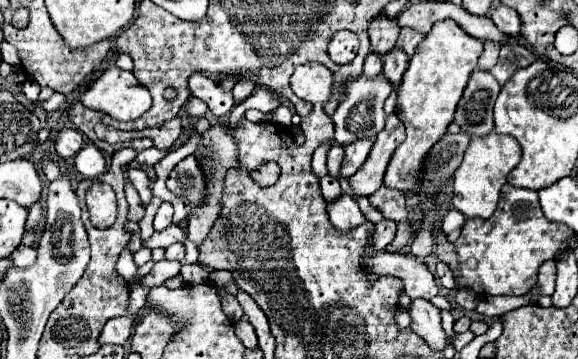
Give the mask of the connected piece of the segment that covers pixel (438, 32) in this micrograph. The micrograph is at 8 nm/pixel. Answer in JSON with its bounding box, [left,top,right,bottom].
[383,19,483,193]

